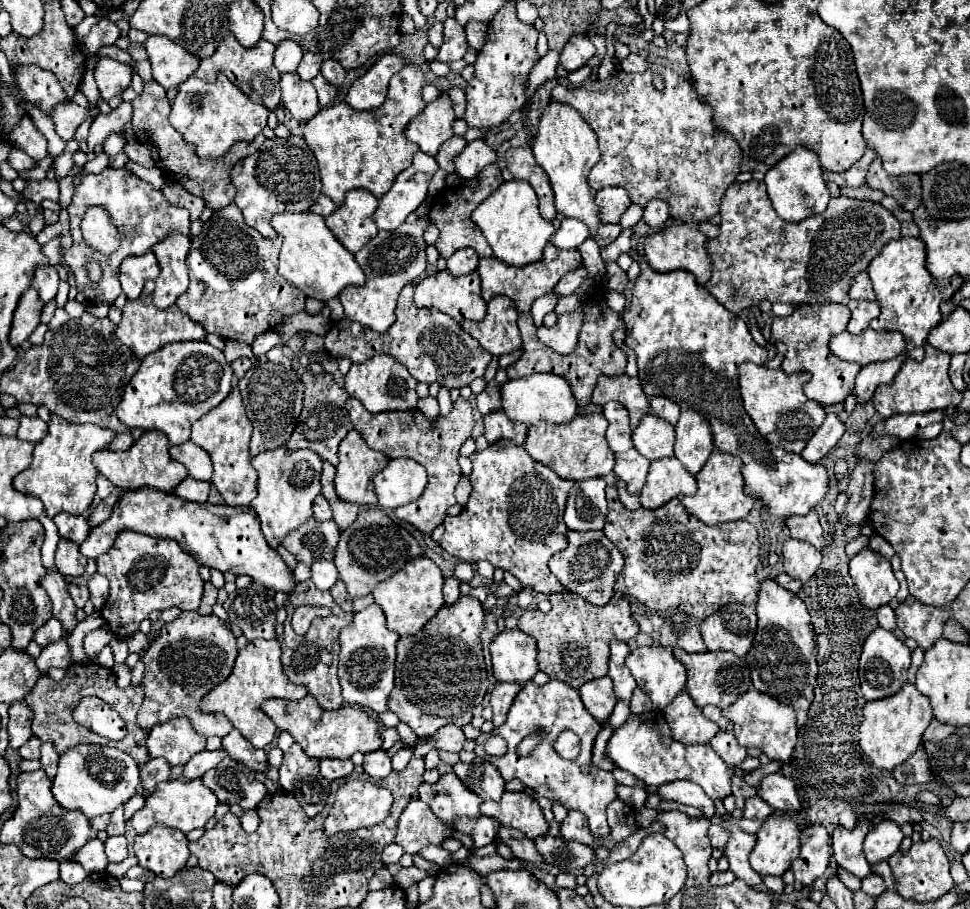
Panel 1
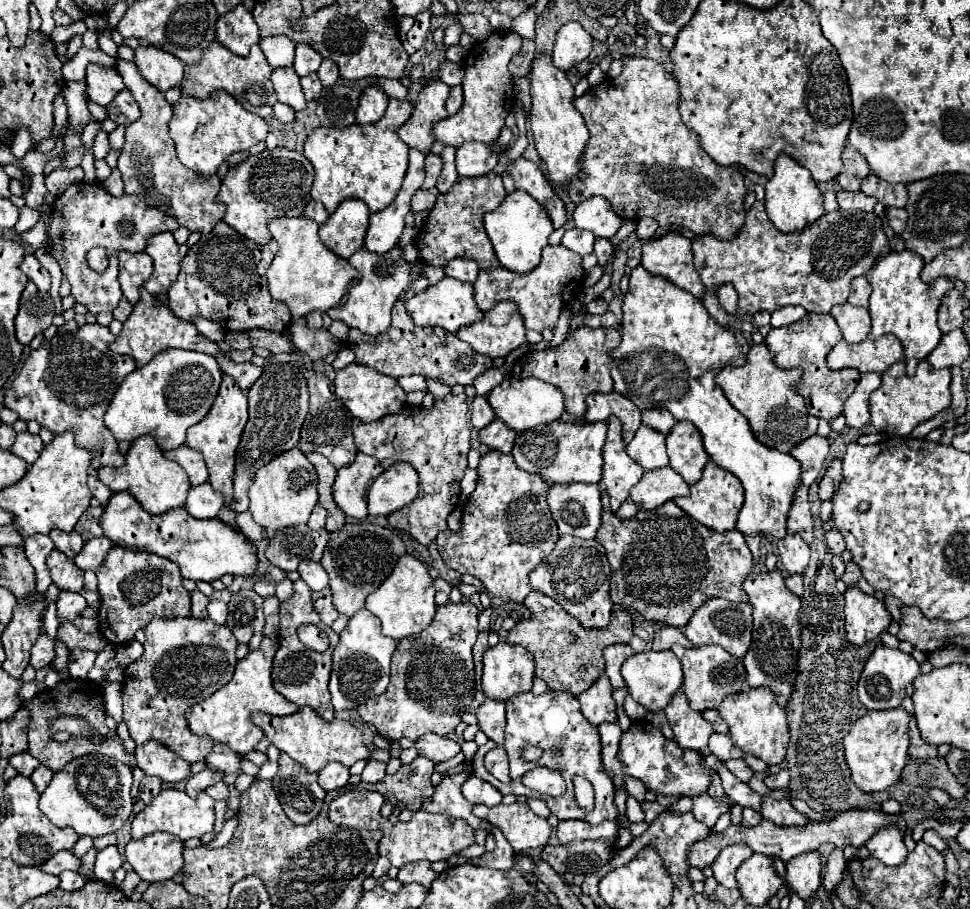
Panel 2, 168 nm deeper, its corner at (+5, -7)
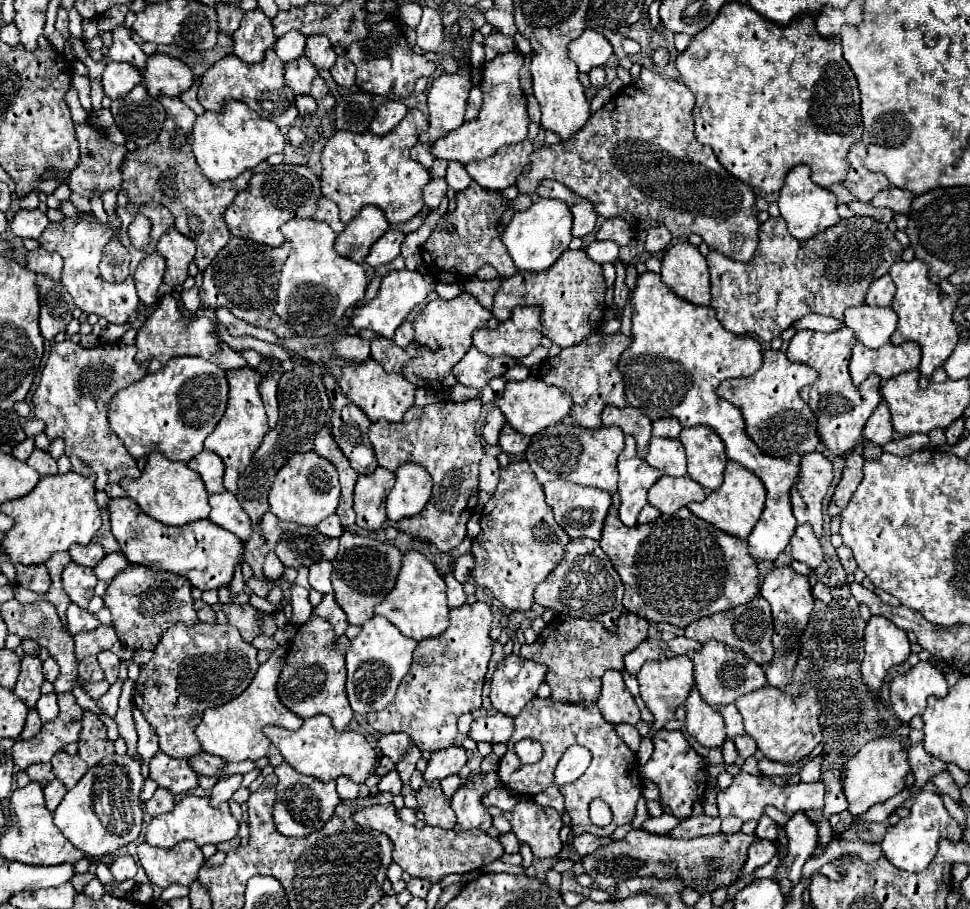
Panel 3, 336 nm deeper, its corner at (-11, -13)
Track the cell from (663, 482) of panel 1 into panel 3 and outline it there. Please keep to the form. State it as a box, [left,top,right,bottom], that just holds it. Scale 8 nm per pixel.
[648,475,706,513]

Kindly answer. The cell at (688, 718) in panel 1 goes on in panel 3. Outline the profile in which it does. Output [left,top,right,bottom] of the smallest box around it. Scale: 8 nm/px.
[686,687,726,749]

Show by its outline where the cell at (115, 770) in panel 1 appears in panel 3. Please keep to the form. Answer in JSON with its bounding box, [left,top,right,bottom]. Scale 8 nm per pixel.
[54,755,144,857]

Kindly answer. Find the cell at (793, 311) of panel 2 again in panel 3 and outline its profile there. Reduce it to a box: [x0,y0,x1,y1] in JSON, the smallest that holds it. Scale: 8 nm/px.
[792,315,842,331]

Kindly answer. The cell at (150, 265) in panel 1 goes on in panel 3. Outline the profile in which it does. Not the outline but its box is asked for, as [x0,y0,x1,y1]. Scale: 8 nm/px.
[134,253,166,307]

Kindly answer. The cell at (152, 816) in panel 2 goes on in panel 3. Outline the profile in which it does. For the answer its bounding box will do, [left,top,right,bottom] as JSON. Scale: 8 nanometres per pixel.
[146,795,238,847]

